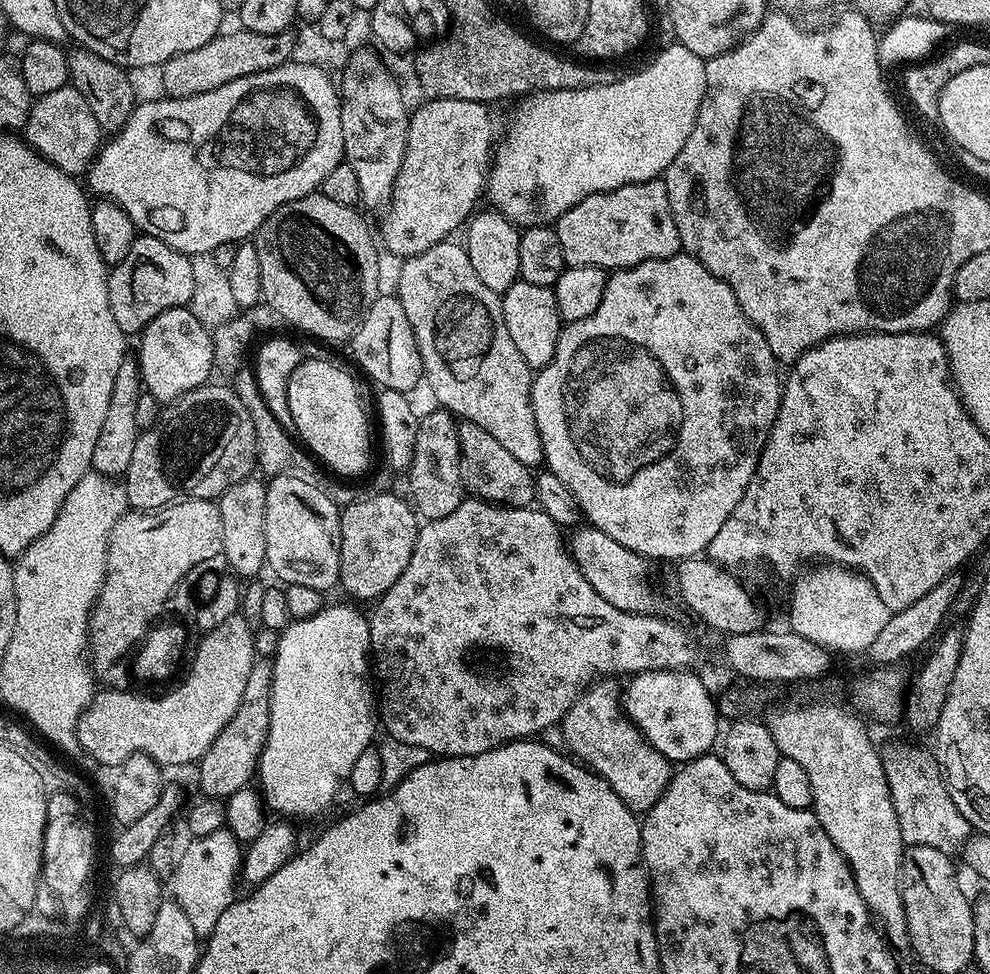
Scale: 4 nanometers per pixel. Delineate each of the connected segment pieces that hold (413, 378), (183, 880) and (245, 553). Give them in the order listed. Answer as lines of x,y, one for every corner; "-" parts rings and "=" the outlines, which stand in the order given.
381,294
376,297
366,318
358,326
351,338
352,356
364,367
364,372
380,384
381,389
389,388
405,394
411,388
421,387
424,380
422,358
418,354
418,342
414,338
414,330
410,330
410,322
406,318
406,310
402,310
402,302
395,295
=
227,828
215,831
214,834
197,837
190,842
192,843
181,853
171,874
170,892
173,900
184,910
196,935
206,938
218,924
222,912
236,899
234,892
243,861
242,846
=
249,478
230,486
218,498
220,517
222,518
222,550
223,563
228,563
227,571
240,578
256,578
260,571
265,571
266,558
266,490
267,483
263,479

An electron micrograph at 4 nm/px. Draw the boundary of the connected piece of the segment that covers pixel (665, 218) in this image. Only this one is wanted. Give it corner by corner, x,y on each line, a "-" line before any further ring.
660,178
594,194
566,210
554,227
558,242
562,242
565,265
569,268
632,268
647,260
670,258
681,251
670,198

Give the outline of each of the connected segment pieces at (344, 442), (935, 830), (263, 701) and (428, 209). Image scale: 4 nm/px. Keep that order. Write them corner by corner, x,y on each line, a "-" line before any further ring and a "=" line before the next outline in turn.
301,359
294,374
290,374
288,397
290,398
290,418
294,418
295,435
300,435
301,442
308,444
304,445
307,451
325,469
333,468
340,476
360,476
367,470
368,459
372,456
372,440
368,437
368,416
360,405
360,392
346,369
339,368
328,360
=
896,744
884,756
884,769
905,845
934,846
949,854
955,853
955,848
956,851
963,849
974,829
962,818
962,810
954,806
954,798
950,798
948,784
935,755
929,749
927,752
924,748
=
257,659
246,678
242,702
234,710
234,718
222,726
222,734
210,742
210,750
198,761
200,768
200,788
205,797
224,800
240,788
253,783
260,767
260,755
266,742
270,726
270,694
272,693
272,665
267,659
=
446,98
445,100
429,100
423,101
424,105
420,109
413,111
408,118
408,145
404,151
402,158
402,166
398,170
398,178
394,182
394,190
392,191
392,198
388,202
386,211
383,213
384,221
380,224
380,232
378,228
378,236
384,244
393,252
394,255
400,256
399,258
407,258
410,256
417,256
426,250
430,250
430,246
435,244
445,243
449,239
448,236
456,227
463,225
465,221
473,215
475,206
486,192
486,185
488,182
489,173
492,171
492,161
494,157
494,149
498,144
498,137
502,132
502,124
496,121
496,116
491,111
493,110
489,105
482,102
470,102
469,100
459,100
458,98

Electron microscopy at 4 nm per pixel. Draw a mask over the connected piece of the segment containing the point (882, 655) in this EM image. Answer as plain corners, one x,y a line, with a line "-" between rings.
959,571
951,572
946,578
942,578
942,582
938,582
938,586
934,586
934,590
922,594
922,598
918,598
918,602
906,606
906,610
892,613
890,622
886,622
886,626
882,626
878,638
874,638
874,642
870,642
866,653
869,665
890,666
899,663
898,660
918,651
928,639
931,641
945,625
944,618
947,616
948,610
953,609
960,597
961,589
966,581
965,577
960,577
960,575

